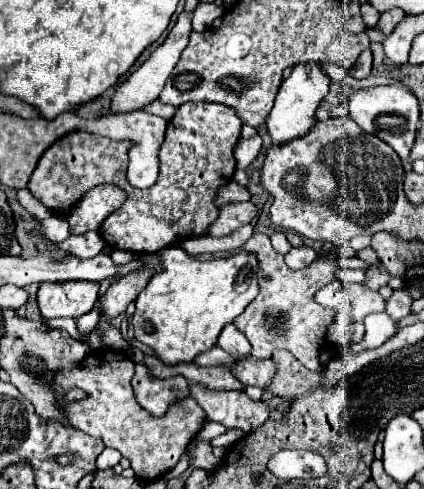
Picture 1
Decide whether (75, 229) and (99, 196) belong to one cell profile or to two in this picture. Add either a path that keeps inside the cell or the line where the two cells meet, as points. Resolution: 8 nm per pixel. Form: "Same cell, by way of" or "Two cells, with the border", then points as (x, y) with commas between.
Same cell, by way of (86, 211)

